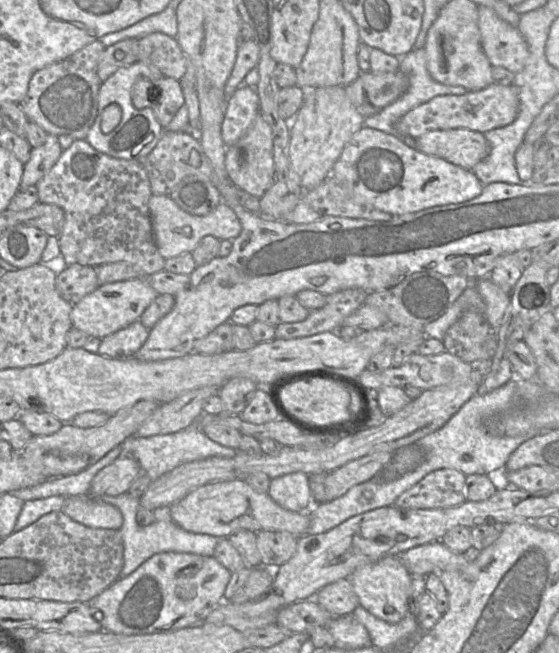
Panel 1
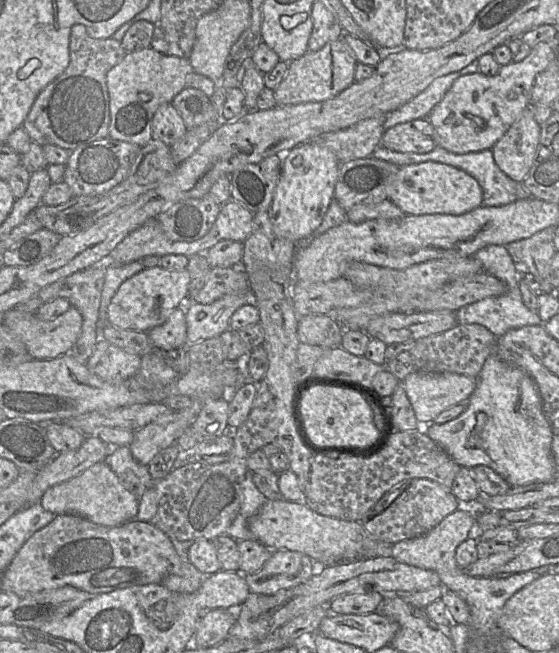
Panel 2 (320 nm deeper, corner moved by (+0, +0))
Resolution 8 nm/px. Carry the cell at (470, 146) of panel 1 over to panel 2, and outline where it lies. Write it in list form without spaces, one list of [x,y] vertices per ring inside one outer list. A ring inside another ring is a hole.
[[[420,118],[384,130],[380,145],[396,152],[425,154],[437,147],[436,131],[428,118]]]

